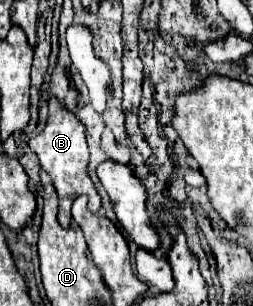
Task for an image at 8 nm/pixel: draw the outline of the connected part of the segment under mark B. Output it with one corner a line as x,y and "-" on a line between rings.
50,98
48,102
50,106
50,114
48,114
48,122
46,128
28,140
28,146
36,152
42,168
50,174
52,184
58,192
60,198
60,210
58,210
58,222
62,228
70,228
72,224
72,214
70,214
70,206
74,202
74,196
78,194
86,194
88,196
88,208
92,212
100,210
100,196
88,176
88,146
86,146
86,134
84,134
84,124
80,120
76,120
76,116
72,112
68,112
66,108
62,108
62,104
56,98

